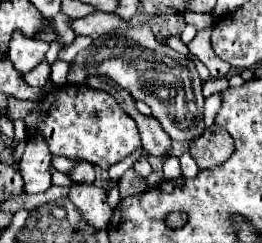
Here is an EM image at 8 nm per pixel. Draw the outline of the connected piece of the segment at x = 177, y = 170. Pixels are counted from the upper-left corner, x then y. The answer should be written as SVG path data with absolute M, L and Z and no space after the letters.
M171 155L165 160L163 174L166 180L174 180L182 176L180 163L177 157Z

